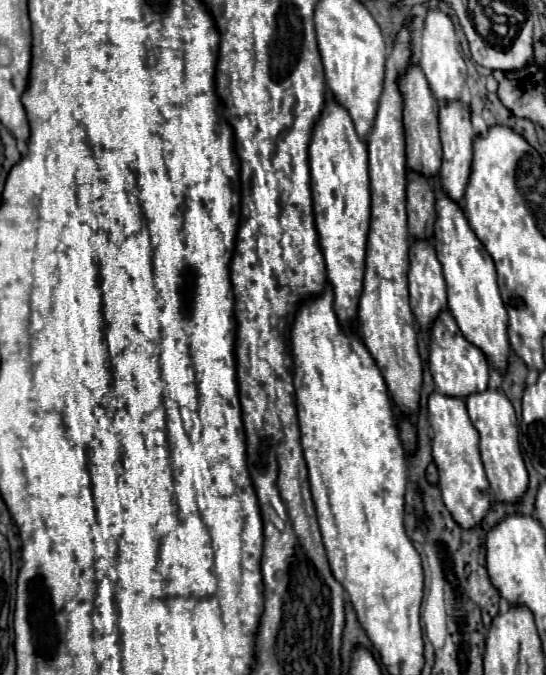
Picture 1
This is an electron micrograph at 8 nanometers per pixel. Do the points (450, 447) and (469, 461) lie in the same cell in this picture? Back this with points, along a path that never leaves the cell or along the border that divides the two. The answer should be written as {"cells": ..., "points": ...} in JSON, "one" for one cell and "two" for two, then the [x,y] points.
{"cells":"one","points":[[468,446]]}

